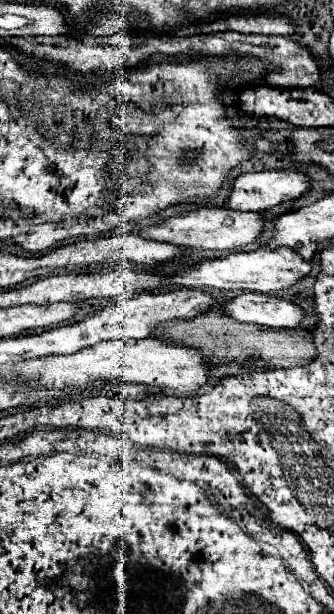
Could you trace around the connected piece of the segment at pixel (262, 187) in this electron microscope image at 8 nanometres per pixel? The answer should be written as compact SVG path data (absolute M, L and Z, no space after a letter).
M271 170L241 174L225 204L231 210L265 212L281 202L297 200L311 190L311 178L299 170Z

